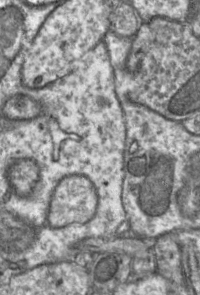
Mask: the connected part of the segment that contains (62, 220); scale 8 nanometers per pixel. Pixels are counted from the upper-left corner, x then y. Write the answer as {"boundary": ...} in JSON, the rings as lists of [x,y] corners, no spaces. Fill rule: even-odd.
{"boundary":[[[69,175],[56,186],[48,212],[48,224],[61,228],[90,221],[98,206],[93,183],[83,175]]]}

